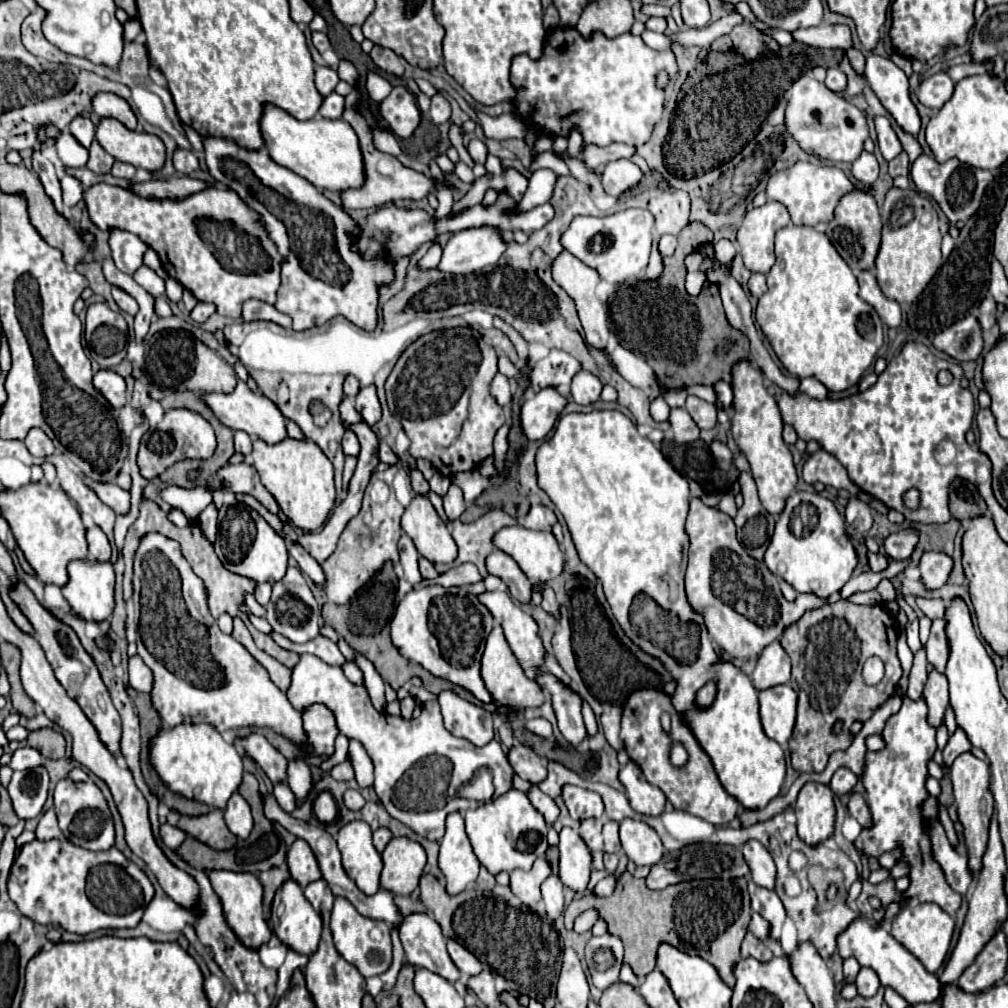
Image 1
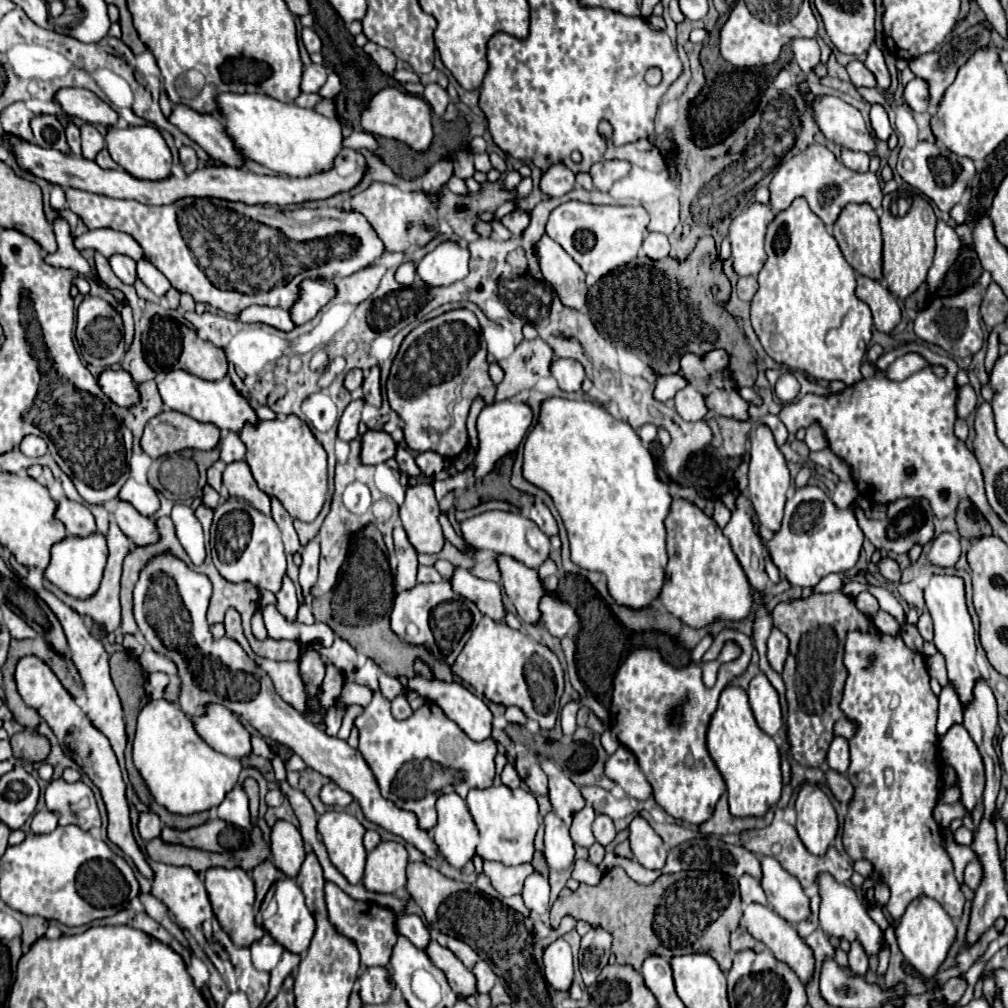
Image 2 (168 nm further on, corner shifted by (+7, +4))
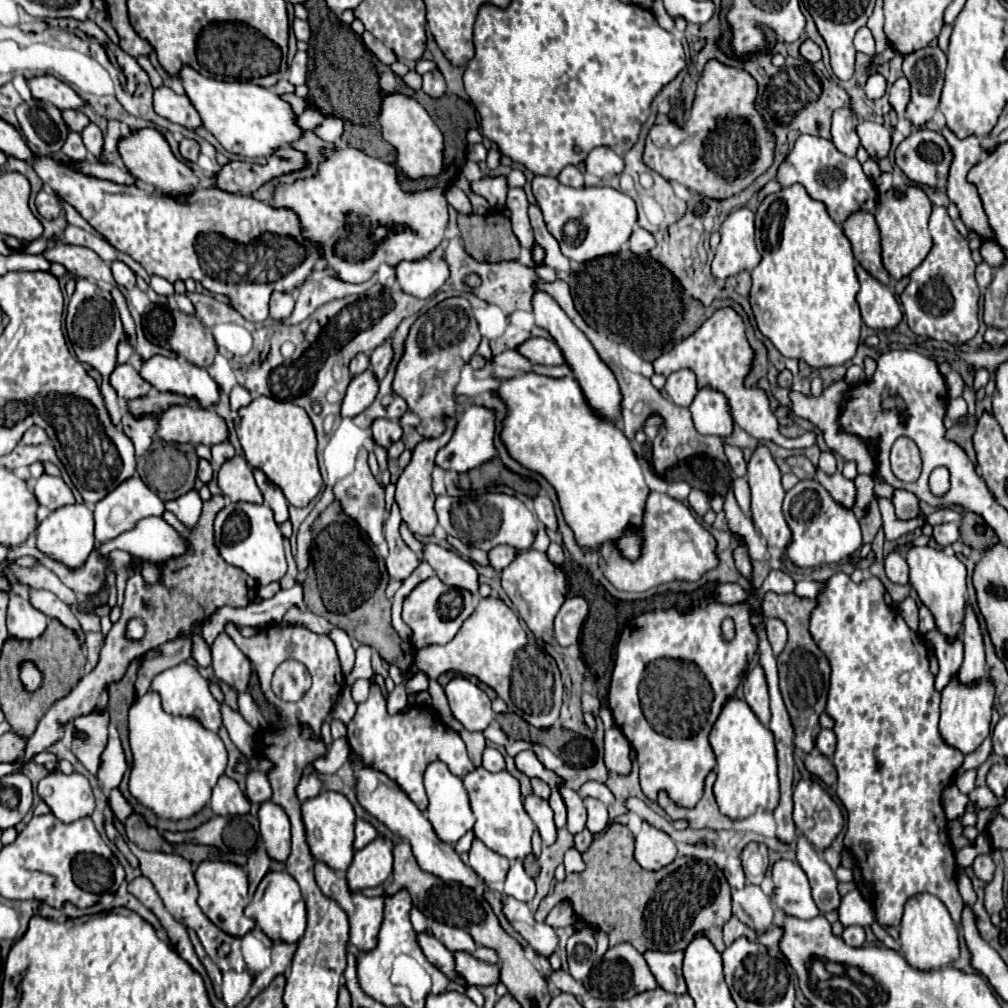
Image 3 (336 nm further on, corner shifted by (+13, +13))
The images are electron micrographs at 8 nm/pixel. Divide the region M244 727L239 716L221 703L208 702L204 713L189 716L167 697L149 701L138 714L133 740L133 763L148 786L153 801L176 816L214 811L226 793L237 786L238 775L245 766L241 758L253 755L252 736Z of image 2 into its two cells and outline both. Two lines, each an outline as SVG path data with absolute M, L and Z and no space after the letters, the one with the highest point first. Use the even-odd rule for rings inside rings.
M167 697L148 702L140 710L133 740L133 763L148 786L153 801L176 816L191 816L194 813L212 812L224 800L226 793L237 786L238 775L243 770L241 759L235 759L215 751L196 733L191 716L183 713Z
M208 702L204 713L198 716L191 716L191 720L196 733L215 751L235 759L253 755L251 734L244 728L245 726L239 716L232 713L230 709L227 709L221 703Z

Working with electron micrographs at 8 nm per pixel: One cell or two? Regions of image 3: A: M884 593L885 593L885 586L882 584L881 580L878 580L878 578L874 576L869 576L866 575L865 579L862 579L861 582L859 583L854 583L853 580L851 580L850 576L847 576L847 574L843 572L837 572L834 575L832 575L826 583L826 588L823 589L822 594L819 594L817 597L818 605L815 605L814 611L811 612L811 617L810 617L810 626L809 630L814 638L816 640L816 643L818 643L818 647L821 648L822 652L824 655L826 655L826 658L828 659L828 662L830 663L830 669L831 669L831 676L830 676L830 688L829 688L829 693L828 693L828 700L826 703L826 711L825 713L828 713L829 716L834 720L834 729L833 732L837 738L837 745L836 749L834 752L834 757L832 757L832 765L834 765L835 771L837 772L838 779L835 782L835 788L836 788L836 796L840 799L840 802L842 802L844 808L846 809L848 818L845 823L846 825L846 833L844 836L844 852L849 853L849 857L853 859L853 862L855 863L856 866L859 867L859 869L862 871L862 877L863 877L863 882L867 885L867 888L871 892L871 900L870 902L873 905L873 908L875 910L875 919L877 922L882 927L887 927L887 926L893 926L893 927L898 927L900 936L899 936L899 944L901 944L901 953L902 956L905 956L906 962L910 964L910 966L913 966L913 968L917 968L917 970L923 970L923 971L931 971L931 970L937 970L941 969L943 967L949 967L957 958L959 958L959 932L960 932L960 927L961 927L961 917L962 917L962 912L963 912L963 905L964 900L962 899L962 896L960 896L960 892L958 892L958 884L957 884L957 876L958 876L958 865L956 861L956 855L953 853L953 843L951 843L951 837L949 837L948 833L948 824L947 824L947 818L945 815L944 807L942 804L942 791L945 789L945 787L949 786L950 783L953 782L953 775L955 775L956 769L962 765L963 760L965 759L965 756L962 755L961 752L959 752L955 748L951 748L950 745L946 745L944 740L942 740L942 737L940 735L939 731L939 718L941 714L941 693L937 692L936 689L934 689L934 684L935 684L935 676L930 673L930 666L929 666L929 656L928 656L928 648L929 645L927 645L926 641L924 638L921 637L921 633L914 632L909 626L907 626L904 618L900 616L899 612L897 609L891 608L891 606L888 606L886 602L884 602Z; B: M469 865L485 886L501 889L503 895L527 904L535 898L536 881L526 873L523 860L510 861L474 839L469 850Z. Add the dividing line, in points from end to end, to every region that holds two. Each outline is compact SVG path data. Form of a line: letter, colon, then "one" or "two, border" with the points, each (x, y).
A: two, border (898, 927), (905, 902), (915, 893), (925, 891), (941, 901), (959, 928)
B: two, border (511, 861), (505, 875), (501, 888)

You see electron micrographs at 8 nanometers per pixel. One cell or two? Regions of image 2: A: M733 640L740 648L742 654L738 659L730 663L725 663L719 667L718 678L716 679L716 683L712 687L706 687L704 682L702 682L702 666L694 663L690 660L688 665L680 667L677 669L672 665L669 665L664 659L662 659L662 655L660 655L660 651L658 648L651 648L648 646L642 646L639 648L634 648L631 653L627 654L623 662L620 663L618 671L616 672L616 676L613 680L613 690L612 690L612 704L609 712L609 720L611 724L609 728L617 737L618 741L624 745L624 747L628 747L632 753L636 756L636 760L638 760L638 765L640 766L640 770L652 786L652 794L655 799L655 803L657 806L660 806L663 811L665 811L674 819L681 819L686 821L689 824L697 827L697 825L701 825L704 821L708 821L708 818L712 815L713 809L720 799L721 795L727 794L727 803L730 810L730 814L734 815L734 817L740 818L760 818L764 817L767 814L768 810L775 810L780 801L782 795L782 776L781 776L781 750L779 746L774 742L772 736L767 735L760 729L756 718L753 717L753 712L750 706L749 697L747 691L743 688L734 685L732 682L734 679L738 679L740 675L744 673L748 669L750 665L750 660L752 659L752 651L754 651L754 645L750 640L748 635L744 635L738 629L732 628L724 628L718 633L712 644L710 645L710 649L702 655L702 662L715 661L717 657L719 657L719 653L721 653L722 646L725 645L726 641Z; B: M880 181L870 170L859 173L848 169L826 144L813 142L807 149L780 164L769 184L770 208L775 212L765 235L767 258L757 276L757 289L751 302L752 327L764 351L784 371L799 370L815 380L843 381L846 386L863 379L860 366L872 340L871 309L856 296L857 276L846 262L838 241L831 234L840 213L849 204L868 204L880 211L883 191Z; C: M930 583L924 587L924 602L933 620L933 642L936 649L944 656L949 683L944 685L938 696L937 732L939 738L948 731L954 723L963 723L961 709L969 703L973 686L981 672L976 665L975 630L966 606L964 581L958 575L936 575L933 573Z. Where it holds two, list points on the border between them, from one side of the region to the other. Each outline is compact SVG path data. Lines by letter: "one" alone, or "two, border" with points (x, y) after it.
A: two, border (732, 684), (719, 695), (716, 710), (706, 731), (706, 747), (723, 778), (726, 792)
B: two, border (776, 213), (789, 205), (798, 196), (801, 196), (830, 232)
C: two, border (951, 681), (959, 700), (963, 704)

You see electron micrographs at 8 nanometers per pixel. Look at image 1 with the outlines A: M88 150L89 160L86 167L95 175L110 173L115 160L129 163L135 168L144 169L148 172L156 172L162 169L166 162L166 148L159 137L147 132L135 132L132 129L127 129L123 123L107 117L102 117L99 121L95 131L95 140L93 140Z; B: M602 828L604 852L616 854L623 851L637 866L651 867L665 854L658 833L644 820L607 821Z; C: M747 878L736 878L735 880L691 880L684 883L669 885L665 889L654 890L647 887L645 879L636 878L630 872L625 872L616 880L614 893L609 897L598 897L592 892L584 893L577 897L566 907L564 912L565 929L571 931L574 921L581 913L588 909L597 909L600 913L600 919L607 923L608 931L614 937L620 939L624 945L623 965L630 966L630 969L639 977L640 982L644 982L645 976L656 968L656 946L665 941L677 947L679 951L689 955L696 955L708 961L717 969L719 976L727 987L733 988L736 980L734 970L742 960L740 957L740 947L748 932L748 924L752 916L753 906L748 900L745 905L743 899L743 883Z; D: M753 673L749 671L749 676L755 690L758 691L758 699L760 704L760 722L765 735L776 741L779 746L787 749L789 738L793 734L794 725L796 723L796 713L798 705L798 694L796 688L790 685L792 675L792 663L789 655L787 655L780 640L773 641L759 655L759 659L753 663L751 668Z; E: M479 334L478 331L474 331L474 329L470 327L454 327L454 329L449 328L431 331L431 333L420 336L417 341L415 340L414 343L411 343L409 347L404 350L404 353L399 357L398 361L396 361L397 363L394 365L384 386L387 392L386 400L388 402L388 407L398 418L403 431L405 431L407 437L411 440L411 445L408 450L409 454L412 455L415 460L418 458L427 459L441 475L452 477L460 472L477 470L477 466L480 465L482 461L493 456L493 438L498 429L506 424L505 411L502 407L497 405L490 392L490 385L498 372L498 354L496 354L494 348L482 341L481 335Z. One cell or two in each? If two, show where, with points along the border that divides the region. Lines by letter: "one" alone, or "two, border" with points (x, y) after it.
A: two, border (95, 140), (105, 149), (115, 159)
B: two, border (619, 823), (618, 837), (621, 850)
C: one
D: two, border (789, 684), (777, 684), (774, 687), (764, 688), (758, 692)
E: one

